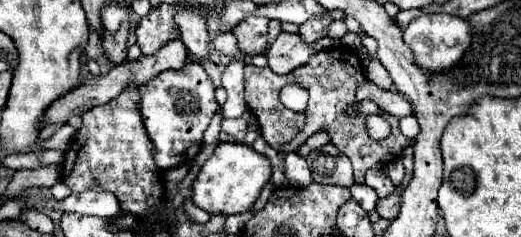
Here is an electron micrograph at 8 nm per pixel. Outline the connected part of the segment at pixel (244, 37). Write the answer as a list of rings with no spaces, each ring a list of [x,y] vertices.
[[[249,16],[233,28],[243,52],[247,52],[247,54],[263,52],[265,40],[267,40],[267,24],[269,24],[269,18]]]

